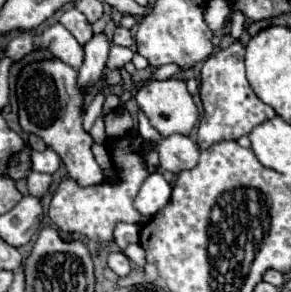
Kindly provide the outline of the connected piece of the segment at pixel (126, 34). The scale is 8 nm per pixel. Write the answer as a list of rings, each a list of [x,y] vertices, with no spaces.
[[[118,25],[118,27],[114,29],[112,43],[114,43],[114,45],[122,45],[122,47],[132,47],[134,37],[132,37],[132,33],[130,33],[128,29],[124,29],[124,27],[120,27],[120,25]]]

